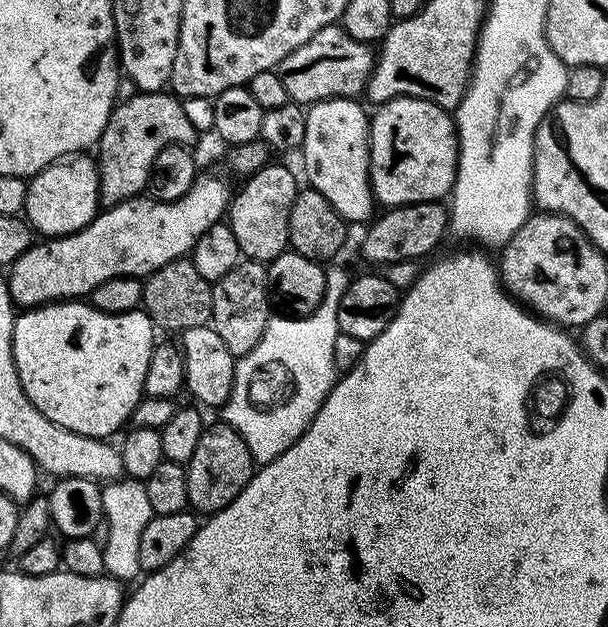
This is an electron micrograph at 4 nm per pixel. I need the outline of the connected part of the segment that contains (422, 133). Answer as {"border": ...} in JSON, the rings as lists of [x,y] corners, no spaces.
{"border":[[[393,97],[375,109],[378,110],[373,110],[370,117],[370,186],[375,202],[382,207],[441,202],[453,190],[458,170],[458,131],[453,116],[436,103],[419,97]]]}

